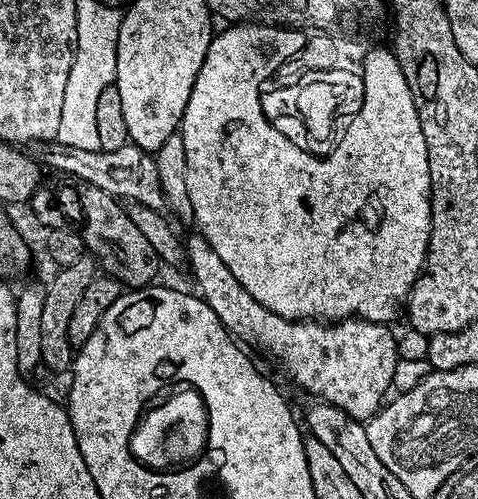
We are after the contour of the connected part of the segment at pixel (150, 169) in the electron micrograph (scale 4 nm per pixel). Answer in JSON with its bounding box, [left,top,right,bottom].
[29,142,165,209]

